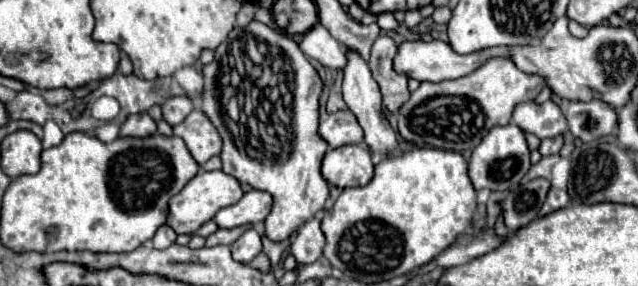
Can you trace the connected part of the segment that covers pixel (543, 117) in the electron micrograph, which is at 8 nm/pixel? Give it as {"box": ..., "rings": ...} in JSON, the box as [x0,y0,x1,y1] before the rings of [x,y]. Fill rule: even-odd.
{"box":[513,101,567,139],"rings":[[[533,101],[521,103],[519,107],[515,107],[513,123],[517,123],[523,131],[537,135],[539,139],[567,133],[567,119],[553,101],[545,101],[541,105]]]}

